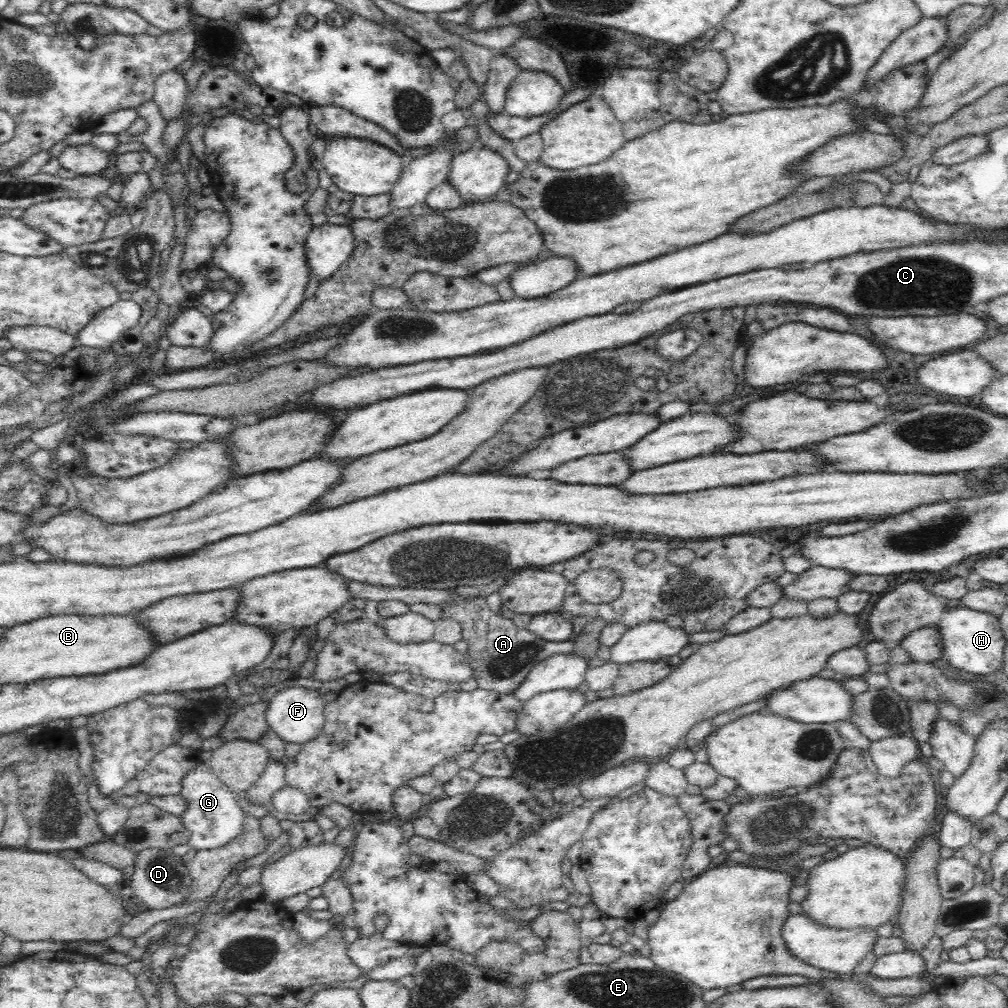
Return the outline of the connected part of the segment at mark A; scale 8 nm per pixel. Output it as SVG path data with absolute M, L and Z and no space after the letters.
M484 597L462 598L452 604L440 606L440 618L456 619L462 627L462 639L468 644L464 652L466 661L472 667L472 678L479 688L492 690L501 694L513 694L524 681L526 674L538 662L555 654L568 654L574 650L573 642L552 642L544 640L527 628L518 627L512 619L493 612Z

